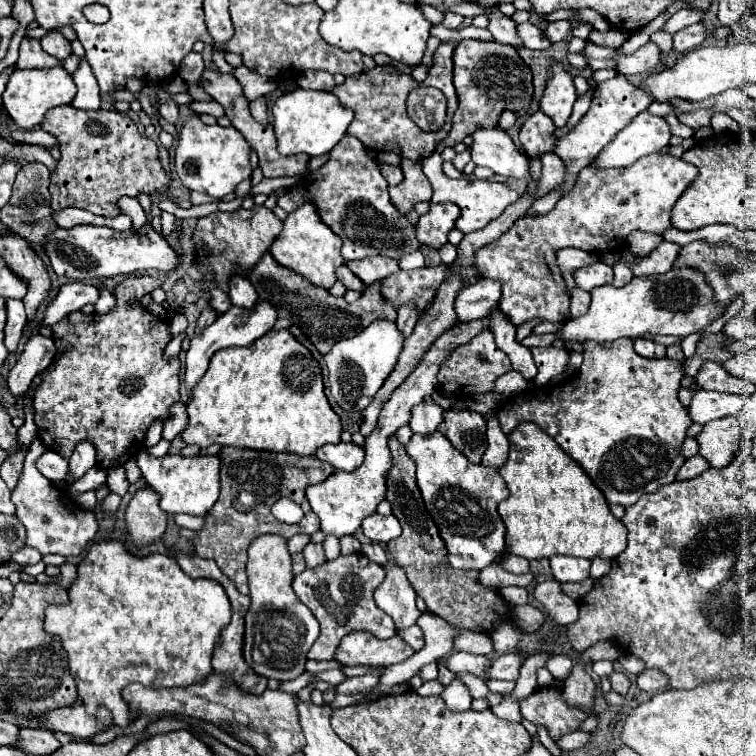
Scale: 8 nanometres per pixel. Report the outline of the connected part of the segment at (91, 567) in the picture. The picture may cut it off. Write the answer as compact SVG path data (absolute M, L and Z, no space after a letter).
M97 541L91 545L89 553L85 555L85 559L77 565L77 577L75 581L69 585L67 589L69 593L69 603L65 605L49 605L45 609L45 631L51 633L51 635L59 635L61 637L61 643L67 651L67 657L69 657L69 669L71 669L71 675L77 683L77 693L79 693L79 699L83 701L87 713L97 713L99 707L107 707L113 717L115 717L115 725L119 727L127 727L131 723L129 719L129 707L127 703L121 701L121 689L129 683L141 683L145 687L187 687L195 681L203 681L203 677L207 677L207 673L213 671L211 667L211 657L213 657L213 649L219 641L219 633L223 629L223 625L227 625L227 621L231 619L231 605L229 605L229 597L225 593L225 589L217 583L217 581L211 581L211 579L191 579L187 577L177 561L173 557L167 557L167 555L161 555L161 553L151 553L147 557L137 557L137 555L131 555L123 541Z

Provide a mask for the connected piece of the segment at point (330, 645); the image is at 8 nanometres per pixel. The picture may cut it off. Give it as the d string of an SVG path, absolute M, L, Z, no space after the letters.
M363 553L341 555L333 561L325 561L315 569L305 569L303 573L295 575L293 591L305 603L311 613L321 623L321 633L313 647L307 653L307 659L317 661L331 661L341 639L353 631L369 631L377 639L389 639L397 633L393 619L381 611L375 601L373 593L383 583L385 569L373 561L369 561Z

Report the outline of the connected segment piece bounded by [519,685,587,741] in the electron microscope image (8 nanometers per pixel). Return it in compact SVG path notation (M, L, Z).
M537 687L527 699L519 701L523 719L533 725L543 725L549 737L557 741L559 737L579 729L581 721L587 719L587 711L567 705L559 687Z

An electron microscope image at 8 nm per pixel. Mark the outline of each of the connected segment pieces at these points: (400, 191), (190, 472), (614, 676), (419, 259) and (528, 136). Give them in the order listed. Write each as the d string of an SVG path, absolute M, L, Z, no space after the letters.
M401 159L401 169L403 169L403 181L399 185L389 187L389 195L395 207L407 215L415 203L431 201L431 185L427 177L423 177L421 161Z
M145 449L137 455L137 465L147 485L153 487L161 495L161 509L165 513L189 513L205 517L209 509L215 505L219 497L219 467L221 461L217 455L199 455L199 457L183 457L183 455L165 455L153 457Z
M611 673L609 675L609 681L611 681L611 689L619 695L625 695L629 691L629 679L623 675L623 673Z
M415 251L415 253L399 259L399 265L401 265L401 269L421 269L421 267L425 267L425 257L421 251Z
M541 109L527 117L527 121L523 123L523 127L519 131L519 139L531 159L541 157L543 153L553 149L553 145L557 141L553 137L553 131L555 131L555 125L553 125L551 117L545 115Z

